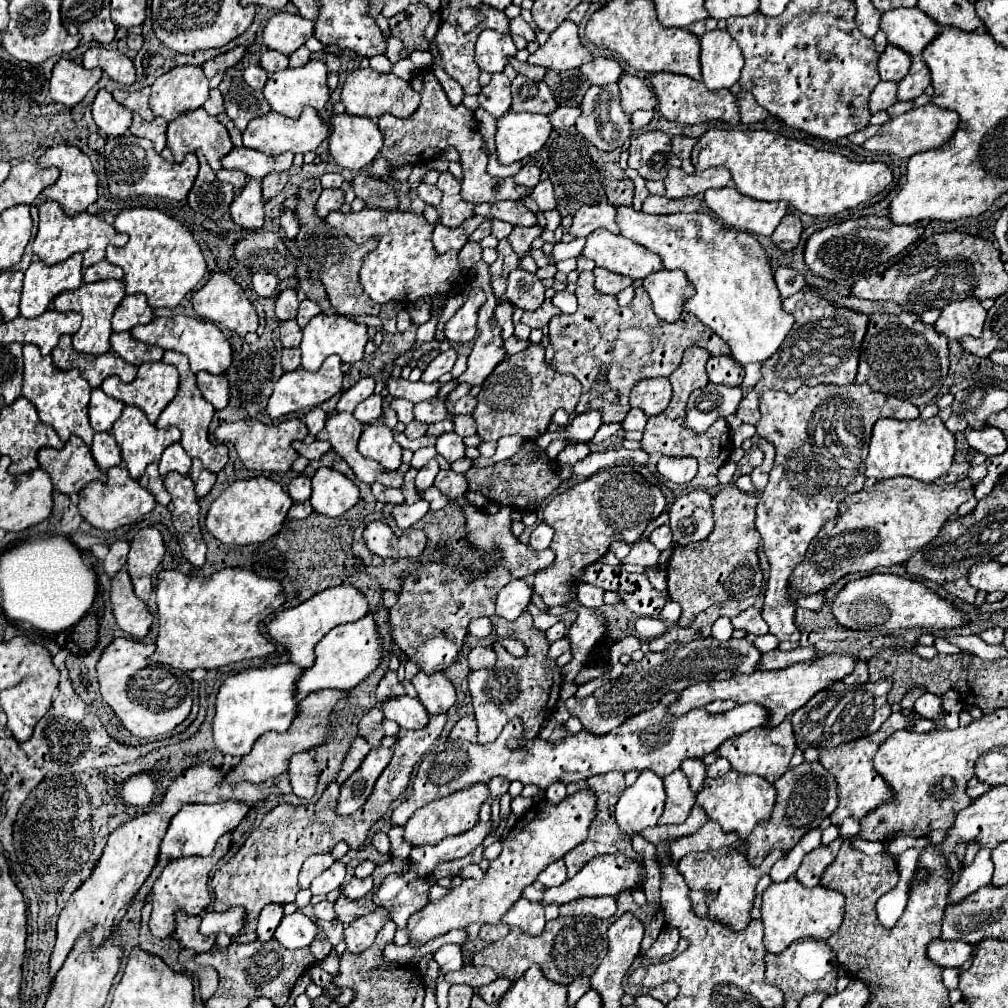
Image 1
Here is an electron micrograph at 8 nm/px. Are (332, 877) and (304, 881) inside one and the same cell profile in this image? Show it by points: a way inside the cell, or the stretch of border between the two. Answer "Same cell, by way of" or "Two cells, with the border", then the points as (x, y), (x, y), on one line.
Two cells, with the border (310, 889), (311, 882), (313, 882), (313, 880), (317, 878), (317, 876), (320, 876), (323, 872), (325, 872), (327, 868), (330, 868), (336, 861)

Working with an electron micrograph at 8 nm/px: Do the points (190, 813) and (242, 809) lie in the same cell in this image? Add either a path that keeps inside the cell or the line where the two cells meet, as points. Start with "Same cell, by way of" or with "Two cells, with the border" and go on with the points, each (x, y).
Same cell, by way of (216, 817)

